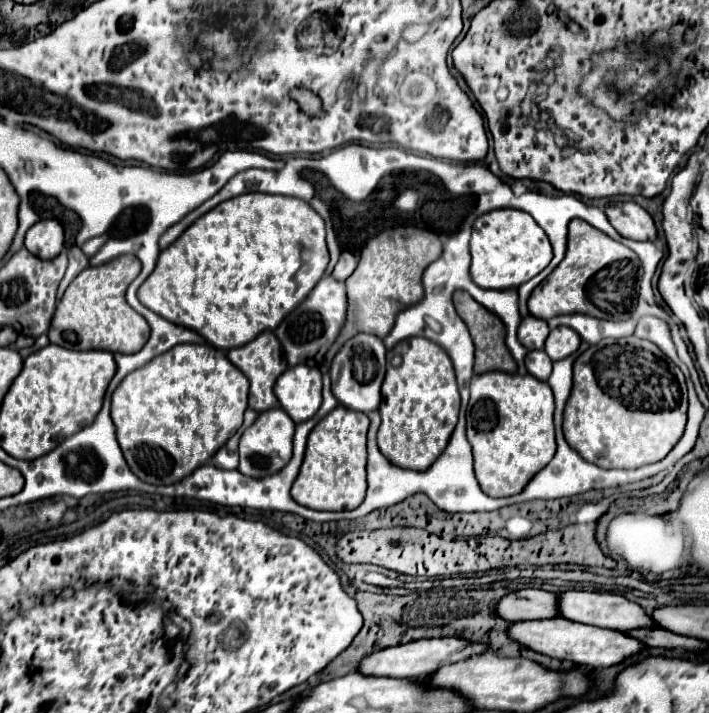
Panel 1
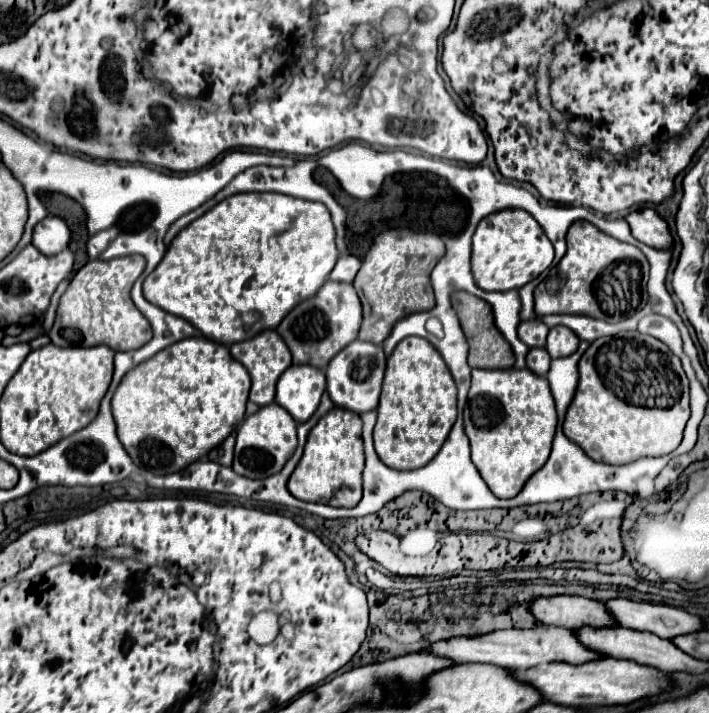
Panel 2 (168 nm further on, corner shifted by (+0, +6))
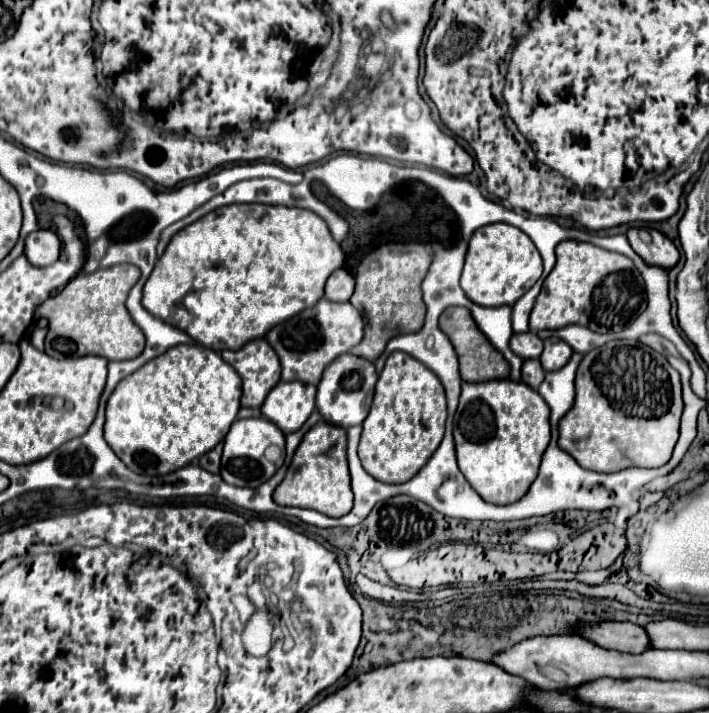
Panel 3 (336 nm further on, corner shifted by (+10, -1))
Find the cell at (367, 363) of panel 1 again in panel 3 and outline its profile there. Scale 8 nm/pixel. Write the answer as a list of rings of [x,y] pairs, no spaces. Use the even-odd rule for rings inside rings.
[[[345,353],[337,357],[323,373],[323,379],[317,387],[317,411],[327,423],[343,429],[361,425],[369,413],[375,383],[377,383],[377,371],[373,363],[361,357],[355,357],[351,353]]]

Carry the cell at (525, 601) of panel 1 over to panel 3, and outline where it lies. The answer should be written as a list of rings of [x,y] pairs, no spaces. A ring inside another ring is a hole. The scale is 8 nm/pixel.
[[[601,623],[601,627],[587,631],[585,637],[599,647],[621,653],[645,653],[647,649],[651,649],[647,631],[633,623]]]

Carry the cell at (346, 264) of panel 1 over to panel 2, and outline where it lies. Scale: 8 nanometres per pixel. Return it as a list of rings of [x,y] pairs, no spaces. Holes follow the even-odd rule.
[[[351,254],[339,256],[339,260],[337,260],[335,268],[331,270],[329,278],[337,280],[337,282],[353,282],[359,266],[361,266],[361,262],[355,256],[351,256]]]

